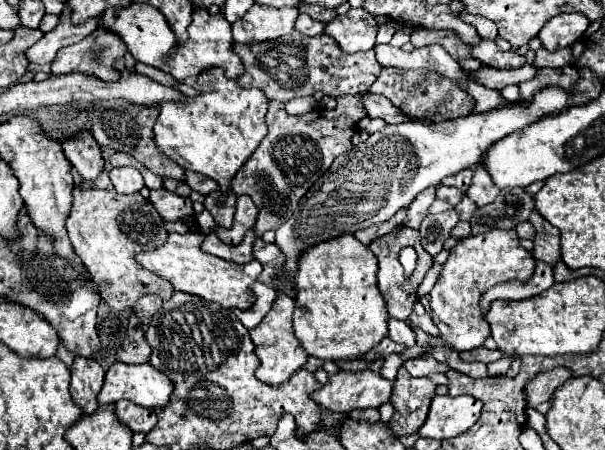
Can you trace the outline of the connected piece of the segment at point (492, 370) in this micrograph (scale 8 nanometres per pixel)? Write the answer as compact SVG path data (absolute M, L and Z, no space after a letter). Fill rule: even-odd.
M504 356L504 358L488 364L488 376L504 376L508 372L508 368L510 368L510 362L512 362L512 358Z

